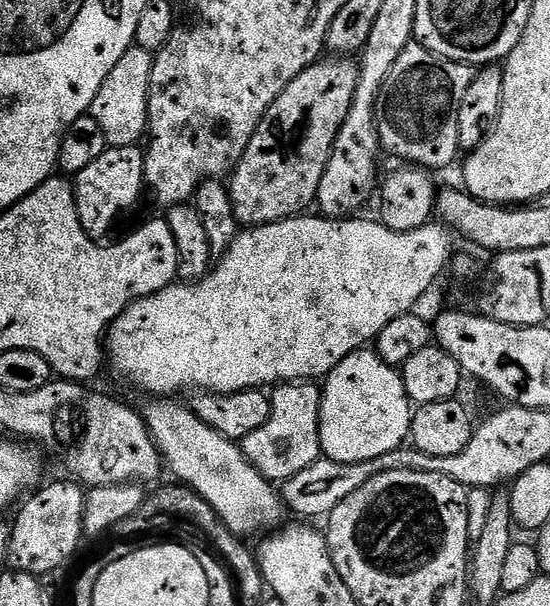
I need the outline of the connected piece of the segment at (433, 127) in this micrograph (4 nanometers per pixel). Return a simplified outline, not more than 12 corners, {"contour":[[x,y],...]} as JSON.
{"contour":[[407,45],[376,95],[381,150],[428,171],[461,152],[471,65]]}

